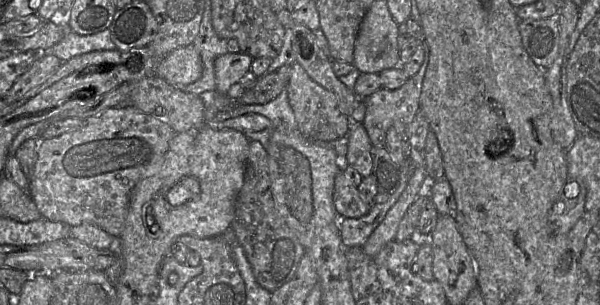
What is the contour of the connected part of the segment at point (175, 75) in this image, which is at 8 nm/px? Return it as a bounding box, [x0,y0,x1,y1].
[156,44,203,88]

